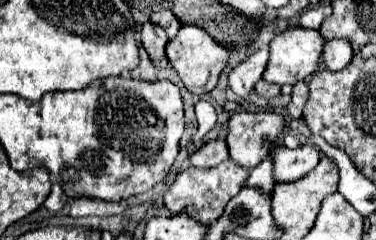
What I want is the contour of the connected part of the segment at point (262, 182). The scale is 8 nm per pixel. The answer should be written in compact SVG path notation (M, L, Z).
M268 158L264 162L260 162L260 166L250 170L246 186L248 188L256 188L256 190L260 190L266 196L272 192L272 188L274 188L274 182L272 182L272 162L268 162Z

